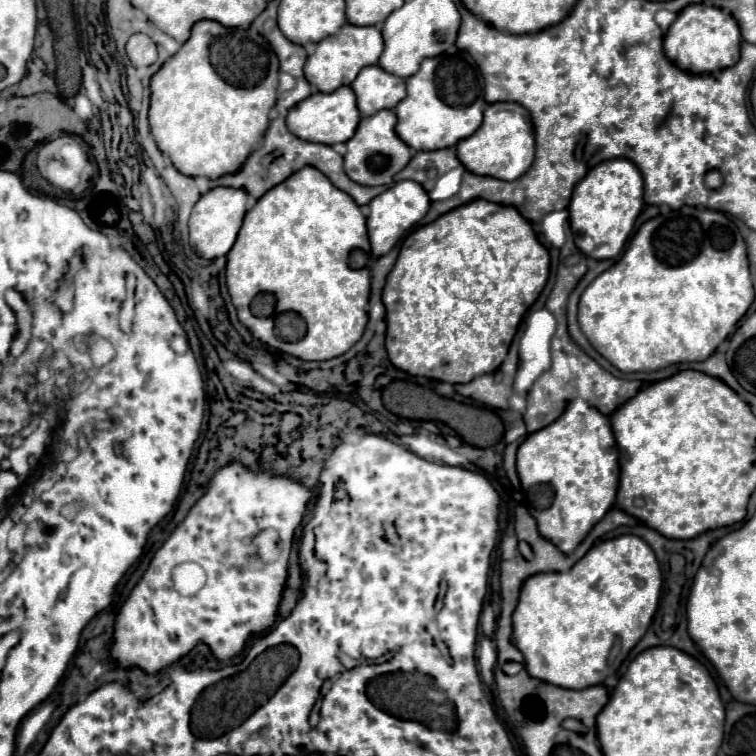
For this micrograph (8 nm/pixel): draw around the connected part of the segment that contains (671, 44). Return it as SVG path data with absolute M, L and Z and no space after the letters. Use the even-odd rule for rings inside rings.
M693 3L687 5L683 11L679 11L677 19L669 27L663 41L665 55L679 69L689 73L711 73L717 69L733 67L739 61L739 47L741 47L741 33L733 15L729 15L719 7L709 7L703 3Z

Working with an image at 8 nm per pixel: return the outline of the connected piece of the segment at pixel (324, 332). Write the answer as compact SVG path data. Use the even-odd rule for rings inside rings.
M305 167L293 173L289 179L269 189L243 219L243 227L237 235L233 249L227 253L226 282L237 307L237 317L249 327L253 337L279 349L283 353L295 355L305 361L323 361L347 353L363 335L367 325L367 303L371 291L371 275L367 267L369 261L369 237L365 227L365 215L359 205L315 167ZM261 291L277 295L275 313L299 313L307 323L307 335L297 343L287 343L275 333L275 316L258 318L249 313L249 303Z

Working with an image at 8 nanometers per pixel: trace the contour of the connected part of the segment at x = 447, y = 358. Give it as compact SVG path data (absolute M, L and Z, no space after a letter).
M477 199L477 201L471 201L467 205L461 205L461 207L453 209L453 211L449 211L449 213L441 215L433 223L427 223L427 225L415 229L403 241L403 247L399 251L397 263L391 269L391 273L387 277L387 285L383 289L383 305L385 305L386 309L387 324L385 348L389 353L391 363L397 369L401 369L401 371L405 371L409 375L427 377L427 379L435 379L435 381L447 381L447 383L453 383L453 385L455 383L469 383L479 375L497 371L499 365L503 363L507 351L509 351L509 345L513 341L513 335L515 335L523 315L529 311L529 307L535 303L535 299L543 291L543 287L547 283L547 277L549 277L549 251L539 243L531 223L525 217L521 217L521 213L515 207L491 203L491 201L485 201L485 199Z

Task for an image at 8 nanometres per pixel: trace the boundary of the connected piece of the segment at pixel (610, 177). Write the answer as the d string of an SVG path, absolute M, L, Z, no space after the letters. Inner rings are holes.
M609 159L593 167L575 187L573 199L569 203L571 231L575 245L593 259L613 259L617 257L633 227L635 219L643 207L643 177L639 169L629 159Z

